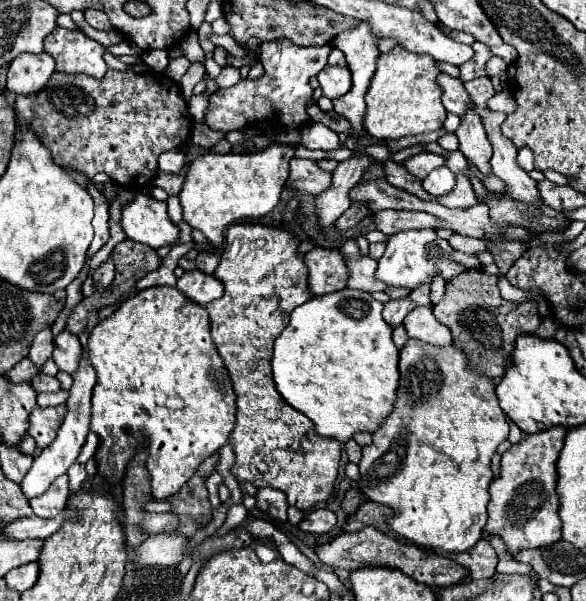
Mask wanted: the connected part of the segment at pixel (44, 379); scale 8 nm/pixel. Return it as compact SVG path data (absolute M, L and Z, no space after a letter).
M45 373L35 375L35 377L31 379L31 385L33 385L33 389L35 389L37 393L53 393L53 391L61 389L57 377L49 377L49 375L45 375Z

